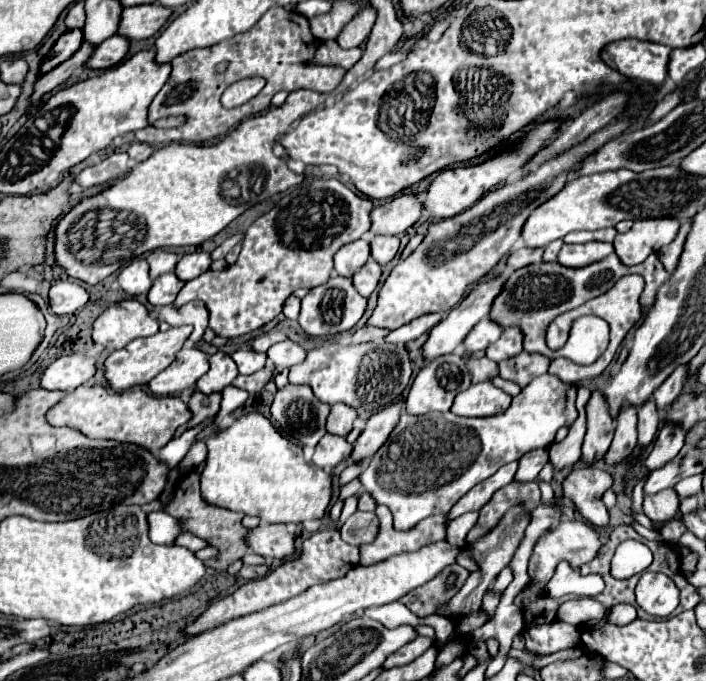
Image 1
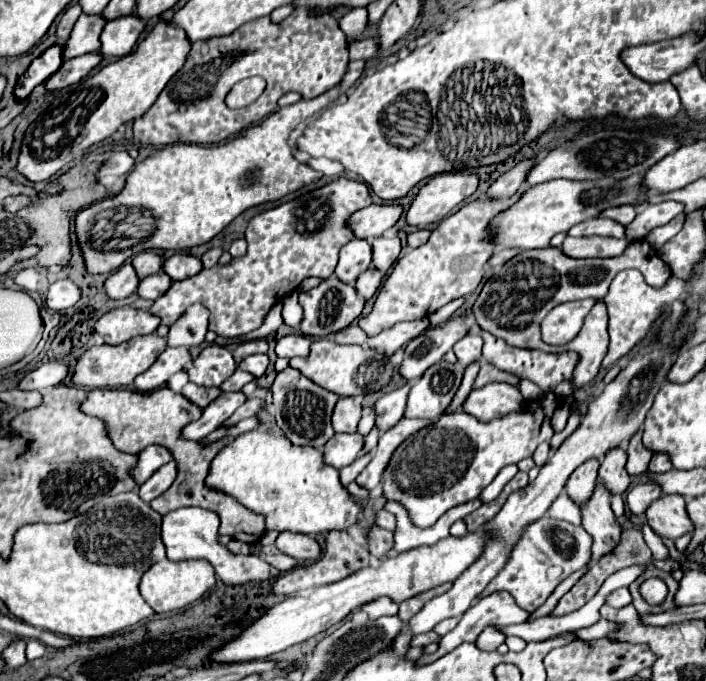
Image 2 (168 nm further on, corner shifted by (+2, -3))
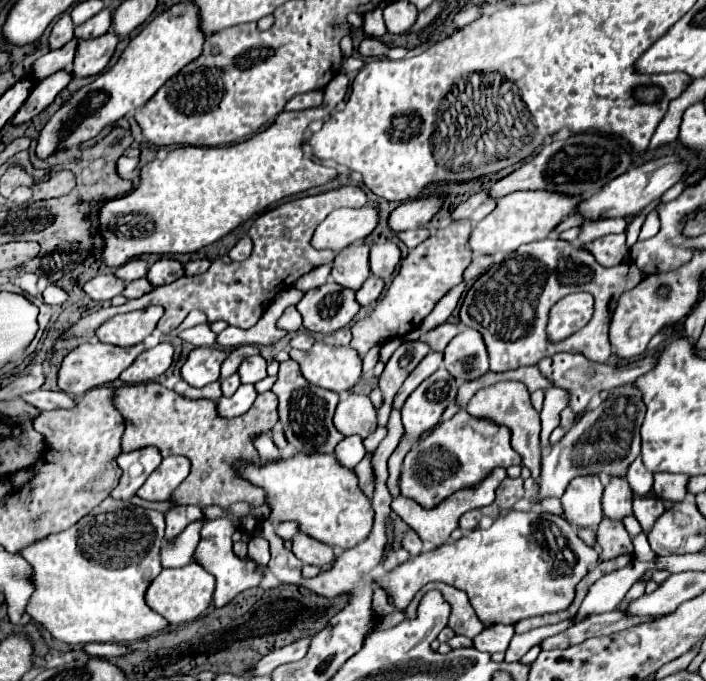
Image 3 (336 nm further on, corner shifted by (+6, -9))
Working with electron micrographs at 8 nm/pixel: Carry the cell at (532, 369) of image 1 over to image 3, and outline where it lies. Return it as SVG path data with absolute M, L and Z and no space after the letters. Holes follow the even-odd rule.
M556 353L548 359L542 359L538 367L544 373L544 377L548 377L556 387L562 387L562 389L570 391L570 409L576 415L580 415L580 413L584 413L592 395L596 395L600 391L612 391L616 387L634 383L636 377L640 377L648 369L652 369L652 363L654 363L654 357L650 357L650 355L646 355L642 359L634 359L634 361L624 363L624 365L618 367L618 365L610 365L610 363L592 363L580 353Z

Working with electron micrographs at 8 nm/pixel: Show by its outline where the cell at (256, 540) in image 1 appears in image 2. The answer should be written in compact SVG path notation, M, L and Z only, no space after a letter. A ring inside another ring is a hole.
M282 531L274 545L278 547L280 553L290 555L298 563L302 563L302 561L316 561L316 557L320 557L318 541L314 537L310 537L310 535L304 535L304 533Z

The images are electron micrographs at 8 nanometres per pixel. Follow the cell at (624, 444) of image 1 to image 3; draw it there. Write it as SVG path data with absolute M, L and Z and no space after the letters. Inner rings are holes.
M612 479L604 489L604 515L622 521L632 515L632 491L624 479Z

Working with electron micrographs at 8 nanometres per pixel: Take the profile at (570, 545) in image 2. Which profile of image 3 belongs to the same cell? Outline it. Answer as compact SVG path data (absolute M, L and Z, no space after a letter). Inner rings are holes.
M540 509L508 511L490 529L474 529L458 541L408 559L396 571L376 579L376 585L392 595L396 609L404 609L426 583L442 581L468 595L484 625L514 625L526 617L568 609L578 581L596 561L596 549L588 547L564 517Z

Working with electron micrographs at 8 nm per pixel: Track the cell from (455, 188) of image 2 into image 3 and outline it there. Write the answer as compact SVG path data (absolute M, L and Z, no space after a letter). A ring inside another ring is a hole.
M432 195L432 197L420 197L408 203L398 205L390 217L388 217L388 227L392 231L408 231L408 229L416 229L416 227L424 227L434 215L436 211L442 207L442 197Z

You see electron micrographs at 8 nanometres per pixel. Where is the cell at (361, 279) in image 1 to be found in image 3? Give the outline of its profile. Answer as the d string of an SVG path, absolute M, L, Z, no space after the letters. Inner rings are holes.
M370 275L364 283L364 287L360 287L360 291L356 291L356 299L360 305L370 305L380 297L382 289L384 289L384 281L380 277Z

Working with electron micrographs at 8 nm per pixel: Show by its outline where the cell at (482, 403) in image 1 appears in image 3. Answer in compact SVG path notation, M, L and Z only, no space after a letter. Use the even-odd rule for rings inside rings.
M500 381L500 383L494 383L490 387L482 387L470 399L466 411L472 417L492 419L494 423L506 425L514 435L514 449L520 453L522 465L526 465L532 471L532 477L538 481L538 477L540 477L540 457L542 457L542 449L540 449L540 415L532 407L530 393L528 393L524 383L520 383L520 381Z

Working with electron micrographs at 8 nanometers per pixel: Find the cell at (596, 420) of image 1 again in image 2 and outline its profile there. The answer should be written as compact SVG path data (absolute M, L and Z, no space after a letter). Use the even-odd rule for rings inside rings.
M590 459L572 473L572 477L566 483L566 493L574 503L582 503L592 495L592 489L598 479L598 467L600 463L596 459Z

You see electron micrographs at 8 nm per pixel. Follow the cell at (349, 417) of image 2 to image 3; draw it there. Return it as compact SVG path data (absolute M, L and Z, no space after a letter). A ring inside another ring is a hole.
M346 393L336 409L334 425L342 435L362 435L366 439L376 427L376 407L370 397Z

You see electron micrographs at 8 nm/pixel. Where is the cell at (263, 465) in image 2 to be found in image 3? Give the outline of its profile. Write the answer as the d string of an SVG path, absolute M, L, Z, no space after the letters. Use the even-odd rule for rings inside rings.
M296 453L282 463L266 463L262 467L248 467L248 463L236 463L236 469L244 479L264 487L270 497L270 521L298 521L306 535L324 541L334 547L350 549L364 541L374 525L372 501L358 487L354 469L346 469L338 463L336 455L304 455Z

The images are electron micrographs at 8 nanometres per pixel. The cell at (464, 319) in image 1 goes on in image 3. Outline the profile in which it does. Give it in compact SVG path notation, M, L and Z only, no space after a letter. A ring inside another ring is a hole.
M412 341L412 343L402 343L394 355L390 357L390 361L386 363L382 375L380 375L380 383L378 387L382 389L382 407L378 409L378 425L388 425L388 415L392 411L392 401L394 395L398 393L398 389L402 387L402 383L406 381L406 377L412 373L412 369L428 355L430 347L422 341Z

